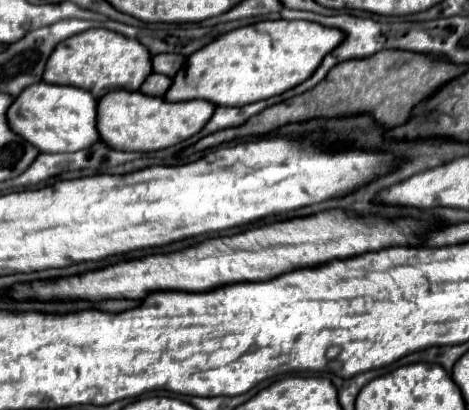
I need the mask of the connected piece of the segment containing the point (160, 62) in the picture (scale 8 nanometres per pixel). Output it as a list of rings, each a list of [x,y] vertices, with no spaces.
[[[166,53],[166,55],[154,55],[152,57],[152,71],[168,75],[168,77],[174,77],[180,71],[182,65],[184,65],[184,57],[182,55]]]

